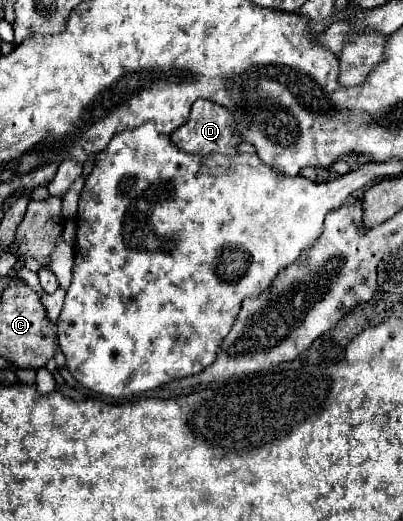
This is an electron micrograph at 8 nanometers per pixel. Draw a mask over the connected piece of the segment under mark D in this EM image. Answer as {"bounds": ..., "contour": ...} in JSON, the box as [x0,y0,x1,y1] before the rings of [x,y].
{"bounds":[169,99,243,157],"contour":[[[199,99],[193,103],[193,109],[191,109],[187,123],[181,125],[175,133],[171,133],[169,139],[173,145],[183,149],[185,153],[195,153],[195,155],[203,155],[203,157],[211,155],[211,153],[235,155],[237,145],[243,141],[239,137],[239,133],[235,133],[231,113],[227,109],[223,109],[223,105],[215,105],[213,101],[205,101],[205,99]]]}

